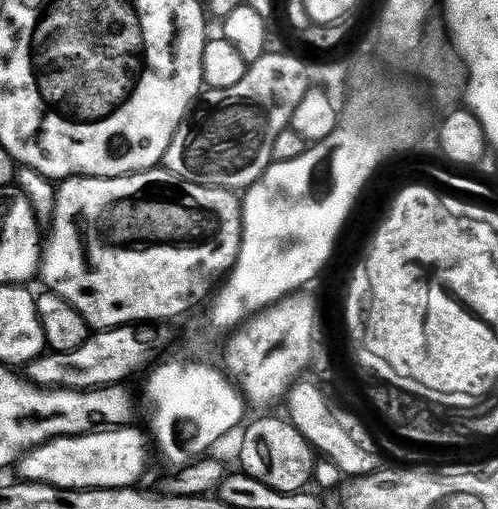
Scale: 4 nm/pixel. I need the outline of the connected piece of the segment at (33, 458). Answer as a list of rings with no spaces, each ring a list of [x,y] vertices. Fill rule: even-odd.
[[[134,425],[99,428],[76,438],[58,438],[23,455],[17,463],[18,477],[29,482],[43,482],[62,490],[125,490],[140,485],[147,470],[147,438]]]

